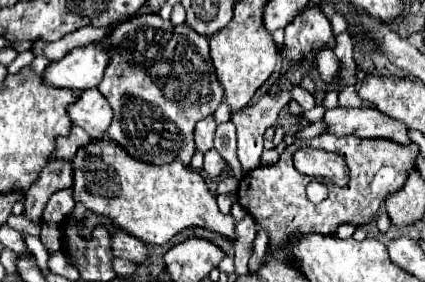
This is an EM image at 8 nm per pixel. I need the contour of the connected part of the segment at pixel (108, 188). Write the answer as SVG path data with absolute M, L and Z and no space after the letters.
M104 137L92 139L80 147L72 159L74 201L82 203L88 211L110 219L118 229L138 237L144 243L164 245L184 227L200 225L216 233L222 233L230 241L234 239L232 215L222 215L216 197L210 195L200 173L174 159L168 165L154 165L138 161L126 153L122 145Z

